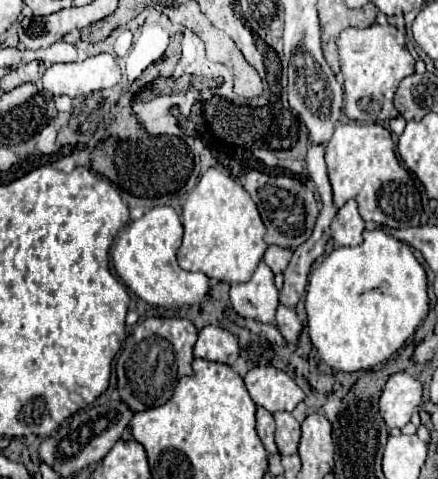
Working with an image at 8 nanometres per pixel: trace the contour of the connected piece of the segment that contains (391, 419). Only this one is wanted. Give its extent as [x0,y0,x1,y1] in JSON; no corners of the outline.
[380,372,422,428]

